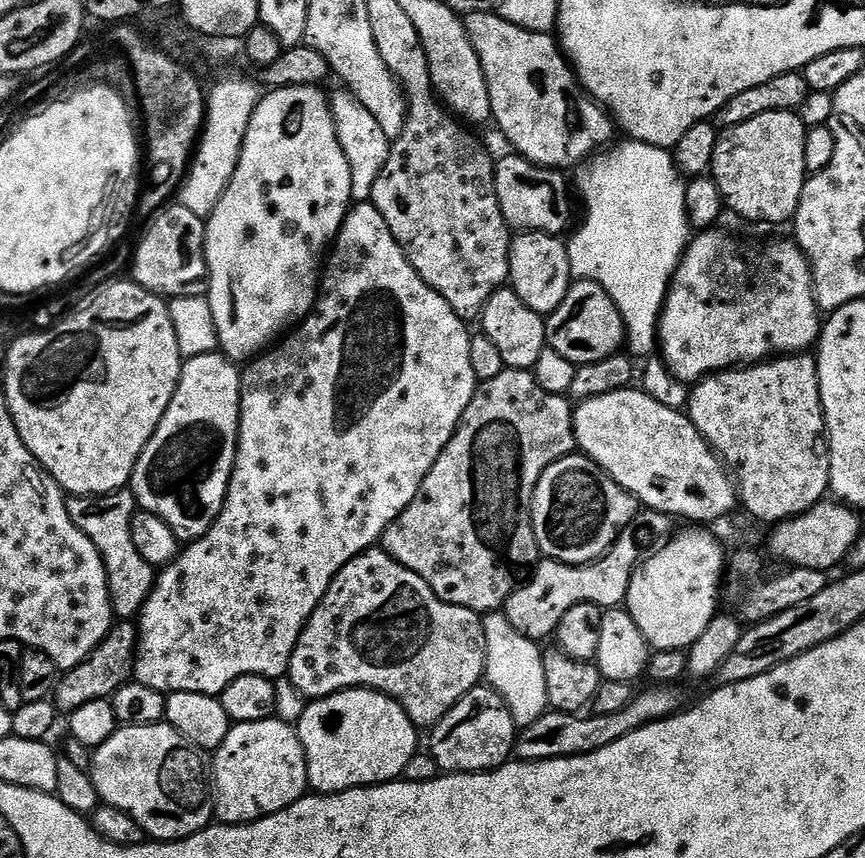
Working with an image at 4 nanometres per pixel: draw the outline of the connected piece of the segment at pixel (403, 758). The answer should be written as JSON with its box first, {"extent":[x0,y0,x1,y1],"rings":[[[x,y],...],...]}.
{"extent":[295,688,417,794],"rings":[[[347,688],[345,692],[335,692],[333,696],[322,696],[307,706],[309,708],[301,714],[300,724],[297,723],[295,729],[308,763],[308,783],[317,793],[331,794],[389,783],[403,777],[406,762],[417,754],[416,725],[405,714],[399,701],[391,700],[383,692],[374,692],[370,688]]]}

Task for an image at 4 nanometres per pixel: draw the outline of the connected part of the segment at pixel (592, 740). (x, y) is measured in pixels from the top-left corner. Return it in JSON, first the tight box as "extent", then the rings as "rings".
{"extent":[514,686,682,761],"rings":[[[648,686],[645,692],[637,691],[632,701],[622,710],[618,710],[618,714],[598,716],[555,710],[545,711],[544,715],[538,718],[538,722],[519,729],[514,749],[515,759],[517,761],[553,760],[602,750],[610,746],[610,742],[618,742],[626,734],[651,724],[654,720],[667,720],[668,717],[675,716],[682,708],[678,689],[679,687],[676,686]]]}

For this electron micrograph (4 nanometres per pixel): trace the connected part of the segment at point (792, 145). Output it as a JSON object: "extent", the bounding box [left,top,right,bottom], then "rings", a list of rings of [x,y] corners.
{"extent":[710,112,809,224],"rings":[[[794,112],[758,114],[717,135],[710,177],[729,211],[760,224],[784,224],[795,217],[807,173],[805,155],[809,129],[804,128],[800,118]]]}

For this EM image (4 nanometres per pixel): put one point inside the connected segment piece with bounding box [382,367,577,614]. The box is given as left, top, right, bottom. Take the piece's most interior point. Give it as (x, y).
(468, 533)

